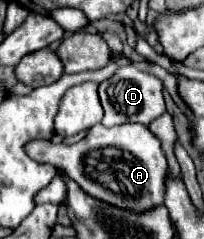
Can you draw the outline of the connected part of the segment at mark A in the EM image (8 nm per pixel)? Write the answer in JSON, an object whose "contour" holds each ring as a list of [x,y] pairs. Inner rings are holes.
{"contour":[[[129,122],[111,128],[95,124],[89,128],[87,136],[73,146],[31,140],[25,150],[33,160],[49,162],[55,168],[65,170],[77,184],[81,184],[81,188],[85,188],[85,192],[99,200],[107,200],[109,204],[145,210],[163,202],[167,160],[161,152],[159,140],[143,124]]]}

